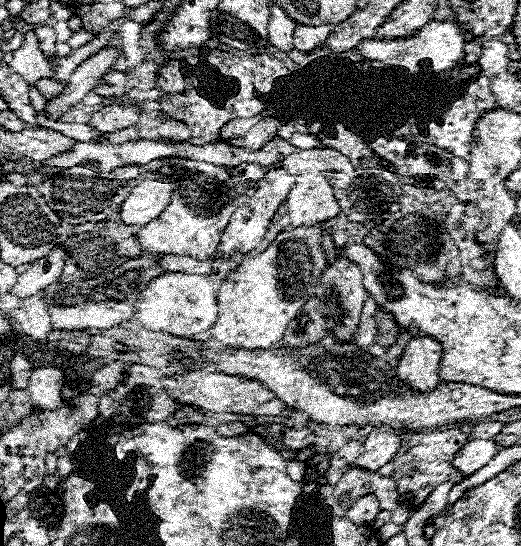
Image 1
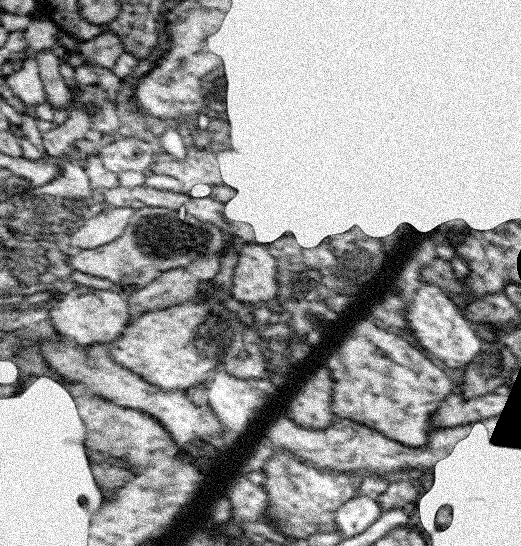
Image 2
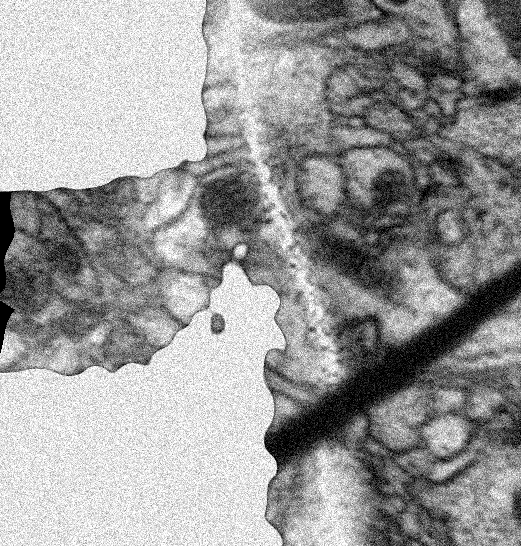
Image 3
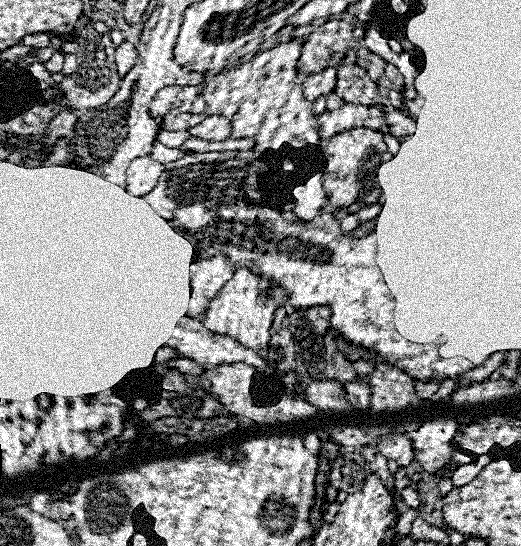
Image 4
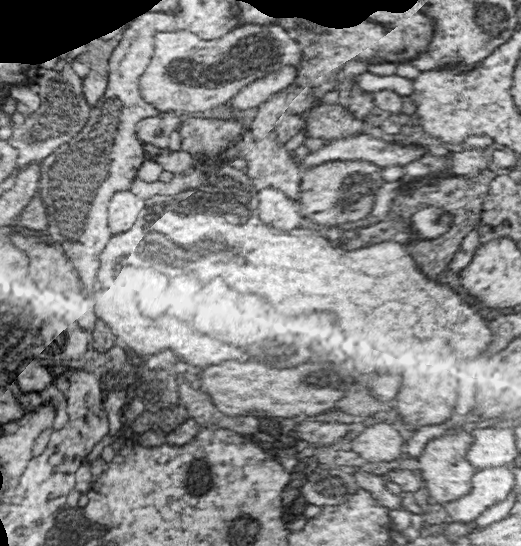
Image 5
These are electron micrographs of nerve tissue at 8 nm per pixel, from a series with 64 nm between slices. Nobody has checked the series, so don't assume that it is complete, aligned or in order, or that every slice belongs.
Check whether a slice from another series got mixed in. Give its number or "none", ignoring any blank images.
none

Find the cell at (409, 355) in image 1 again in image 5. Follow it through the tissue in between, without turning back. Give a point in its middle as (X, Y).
(430, 392)

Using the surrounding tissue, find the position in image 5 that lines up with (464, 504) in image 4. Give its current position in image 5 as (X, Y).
(495, 542)

